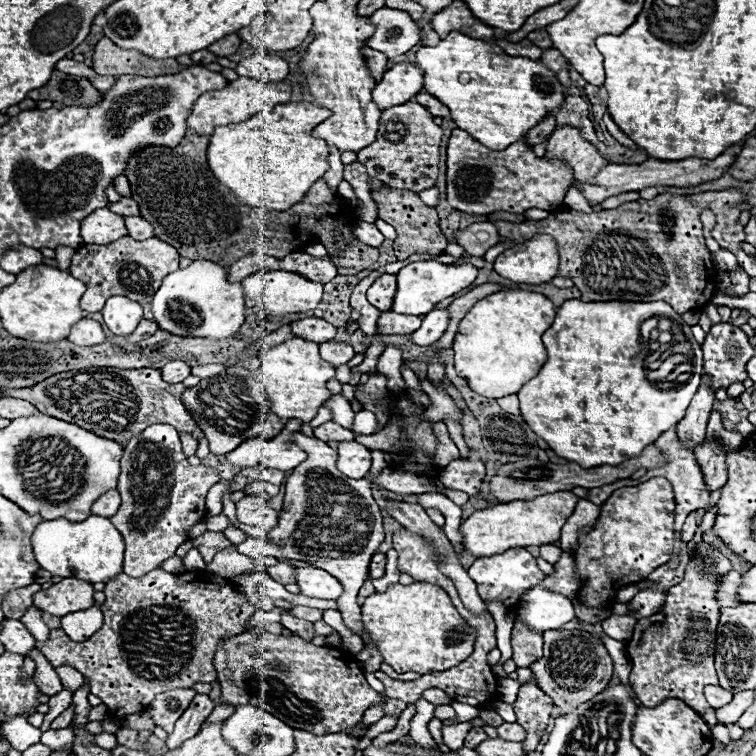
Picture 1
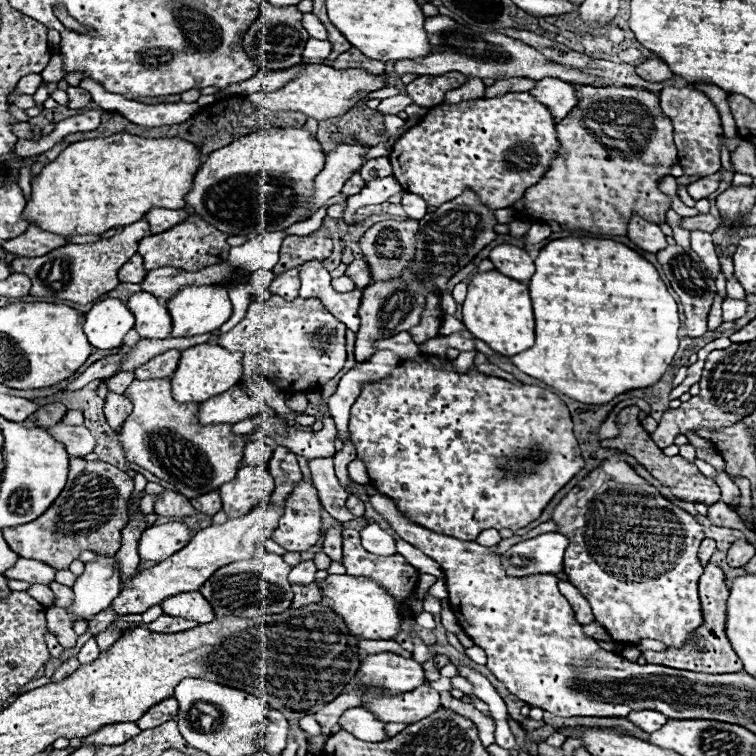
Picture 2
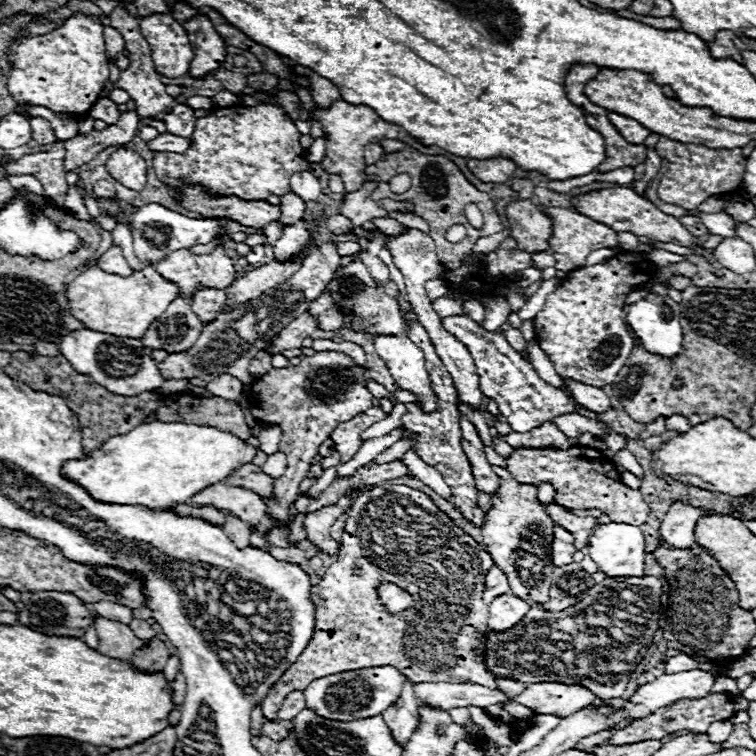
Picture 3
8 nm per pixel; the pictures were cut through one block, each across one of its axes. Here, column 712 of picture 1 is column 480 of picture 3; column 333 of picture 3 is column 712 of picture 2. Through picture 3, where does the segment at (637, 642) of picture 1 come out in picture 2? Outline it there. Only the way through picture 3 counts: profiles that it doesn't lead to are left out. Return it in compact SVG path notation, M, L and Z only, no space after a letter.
M708 564L704 568L704 574L698 582L698 594L702 604L702 616L704 622L694 632L690 632L690 638L682 648L666 648L664 652L646 650L646 662L650 664L662 664L678 670L690 670L690 672L704 672L704 674L730 674L730 672L742 672L742 662L734 654L726 632L724 632L724 614L726 614L726 596L728 588L724 584L724 574L716 564Z

